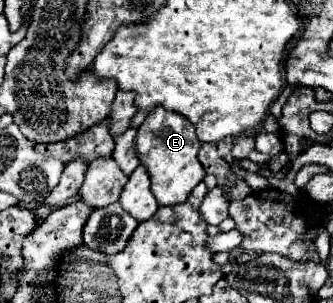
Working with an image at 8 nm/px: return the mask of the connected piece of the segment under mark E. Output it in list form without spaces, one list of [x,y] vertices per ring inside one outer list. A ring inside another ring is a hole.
[[[156,106],[144,124],[138,128],[136,136],[136,152],[140,162],[148,168],[152,180],[152,194],[160,206],[172,206],[186,202],[192,188],[202,182],[204,168],[198,160],[198,148],[202,142],[196,138],[196,126],[190,124],[182,114],[170,112],[162,106]]]

